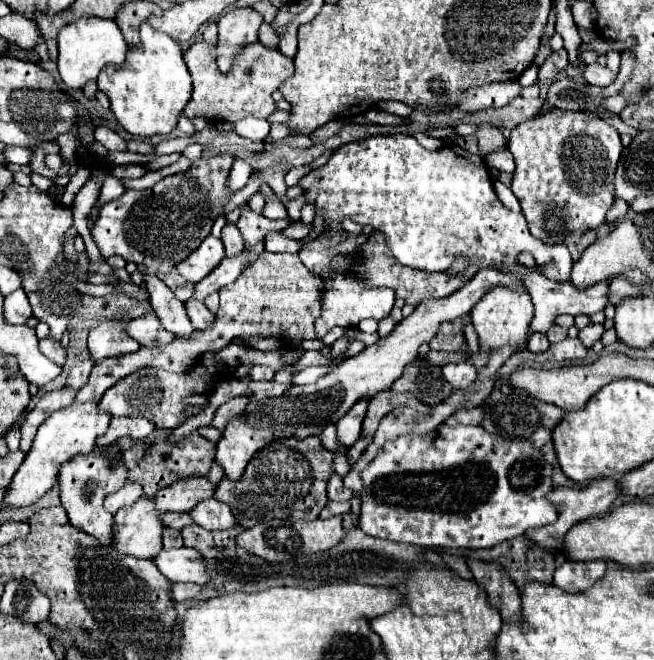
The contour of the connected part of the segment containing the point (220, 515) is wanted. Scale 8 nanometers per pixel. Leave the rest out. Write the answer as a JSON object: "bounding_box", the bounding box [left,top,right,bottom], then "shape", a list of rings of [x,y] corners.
{"bounding_box":[192,498,236,530],"shape":[[[208,498],[206,502],[200,502],[192,508],[192,514],[196,524],[204,526],[206,530],[226,530],[232,528],[236,524],[230,506],[216,500],[216,498]]]}

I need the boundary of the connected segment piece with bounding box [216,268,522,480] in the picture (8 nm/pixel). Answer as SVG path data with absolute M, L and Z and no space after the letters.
M484 268L478 270L478 274L468 282L468 286L462 286L458 294L452 294L448 298L428 298L416 310L404 318L390 336L380 338L374 346L364 348L360 354L346 358L334 372L326 374L314 384L300 386L298 396L284 396L278 400L264 400L264 402L254 402L250 400L246 410L240 416L234 416L224 432L222 438L216 446L216 462L224 468L224 474L232 480L238 480L248 464L248 460L254 456L256 450L264 448L272 440L280 438L308 438L320 434L328 424L334 424L340 420L358 400L362 398L372 398L380 390L388 390L396 378L400 378L404 366L416 358L420 344L430 342L432 336L436 334L436 328L444 320L456 320L458 316L470 314L472 306L494 286L506 284L506 286L520 286L520 278L512 274L504 274L494 268Z

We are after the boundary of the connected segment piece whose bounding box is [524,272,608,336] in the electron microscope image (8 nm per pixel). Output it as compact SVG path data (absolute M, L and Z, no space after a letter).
M528 272L528 278L524 280L524 286L526 290L530 292L532 296L532 302L534 302L534 320L530 324L530 332L528 336L532 336L532 332L548 332L548 328L554 324L554 320L560 316L560 314L596 314L600 310L604 310L604 306L608 304L606 296L608 296L608 282L598 282L594 286L588 286L588 288L574 288L570 282L564 282L564 284L558 284L558 282L552 282L548 280L544 274L540 272Z

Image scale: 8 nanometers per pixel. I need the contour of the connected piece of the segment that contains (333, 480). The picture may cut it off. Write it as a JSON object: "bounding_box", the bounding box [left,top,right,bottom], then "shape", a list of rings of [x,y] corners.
{"bounding_box":[328,472,354,500],"shape":[[[332,472],[328,480],[328,498],[330,500],[350,500],[354,496],[352,490],[346,490],[342,484],[342,476]]]}

